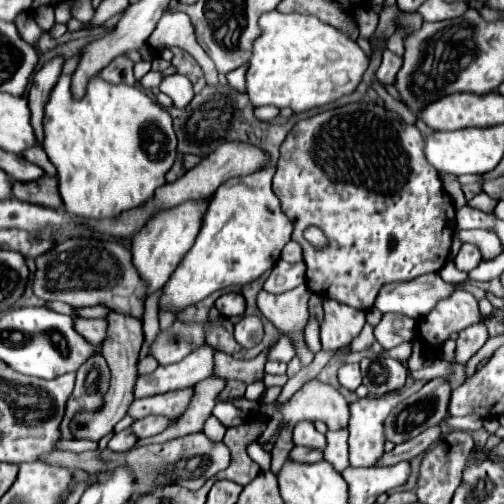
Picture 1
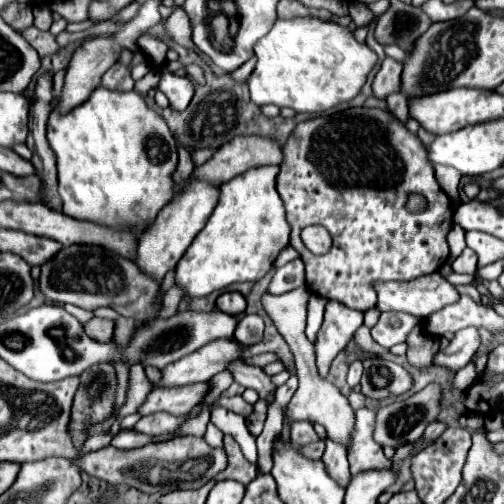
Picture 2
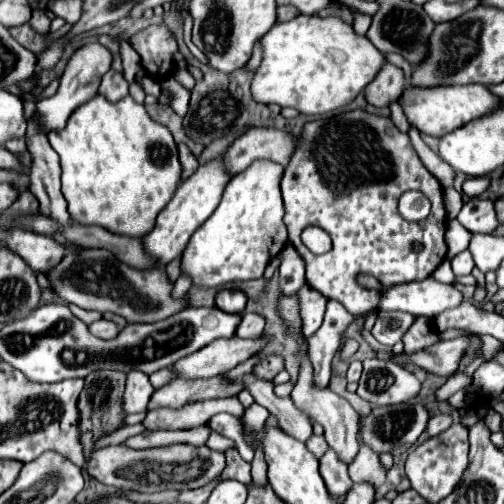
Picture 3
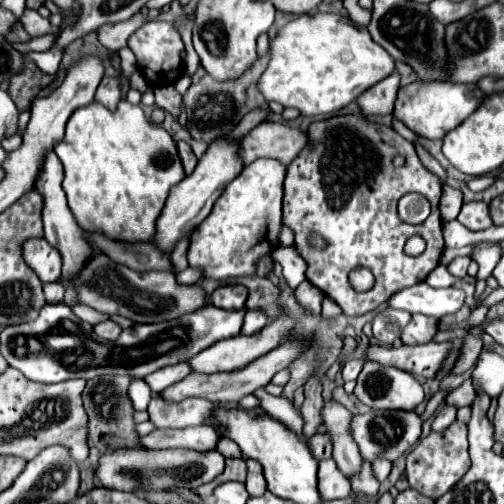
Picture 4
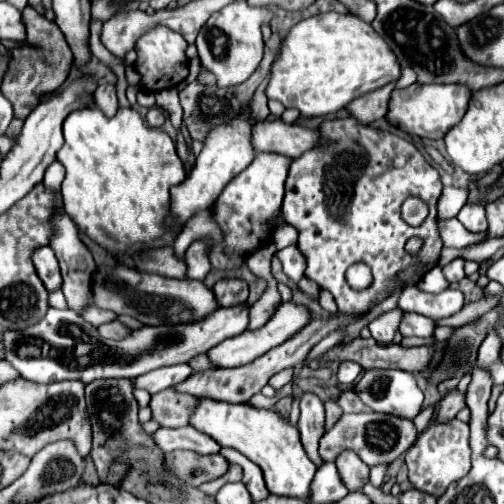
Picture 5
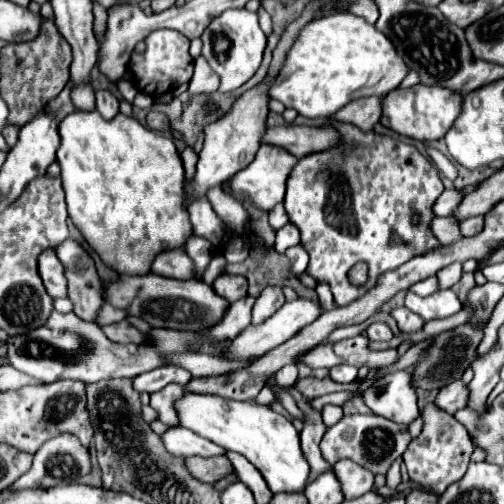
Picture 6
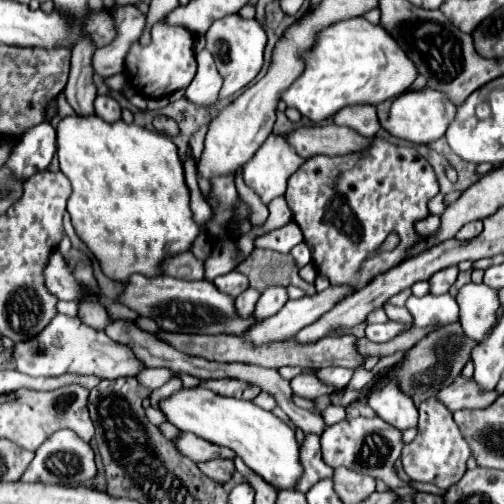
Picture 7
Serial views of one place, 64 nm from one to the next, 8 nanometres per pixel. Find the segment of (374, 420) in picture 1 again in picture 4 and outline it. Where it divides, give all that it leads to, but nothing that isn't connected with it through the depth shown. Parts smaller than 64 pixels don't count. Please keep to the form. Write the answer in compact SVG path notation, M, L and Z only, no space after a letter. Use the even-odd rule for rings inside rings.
M362 460L360 472L352 474L350 482L352 482L354 492L364 492L366 496L374 496L380 488L380 480L376 480L376 476L372 472L372 462L368 462L368 460Z

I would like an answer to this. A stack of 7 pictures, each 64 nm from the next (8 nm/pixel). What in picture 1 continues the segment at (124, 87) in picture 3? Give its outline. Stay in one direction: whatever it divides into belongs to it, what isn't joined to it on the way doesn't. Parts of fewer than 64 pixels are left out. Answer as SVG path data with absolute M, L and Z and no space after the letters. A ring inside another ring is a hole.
M116 56L102 72L100 76L110 82L110 84L136 84L136 78L134 78L134 72L132 72L132 66L134 62L128 58L128 56Z

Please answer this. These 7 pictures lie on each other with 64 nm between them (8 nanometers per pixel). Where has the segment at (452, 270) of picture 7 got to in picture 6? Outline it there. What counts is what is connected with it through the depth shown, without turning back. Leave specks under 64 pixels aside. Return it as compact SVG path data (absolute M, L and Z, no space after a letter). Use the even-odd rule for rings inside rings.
M454 262L454 264L446 266L446 268L442 268L436 276L440 280L440 288L452 288L462 276L462 262Z

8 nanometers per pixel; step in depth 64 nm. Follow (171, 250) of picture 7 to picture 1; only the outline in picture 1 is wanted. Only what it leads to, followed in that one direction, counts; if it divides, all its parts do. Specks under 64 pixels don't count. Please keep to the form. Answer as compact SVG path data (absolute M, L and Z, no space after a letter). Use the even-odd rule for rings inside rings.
M62 74L44 106L42 124L42 148L58 168L60 196L66 212L72 216L78 214L100 220L104 216L116 216L116 212L136 208L136 204L144 204L160 184L166 184L164 174L176 160L176 134L168 110L150 100L138 86L110 84L102 80L100 74L88 80L86 94L82 98L74 98L72 94L72 74Z

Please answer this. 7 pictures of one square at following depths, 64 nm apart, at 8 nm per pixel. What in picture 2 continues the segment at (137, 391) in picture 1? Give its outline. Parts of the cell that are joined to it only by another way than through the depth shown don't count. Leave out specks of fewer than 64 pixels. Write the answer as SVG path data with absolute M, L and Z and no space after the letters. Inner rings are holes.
M220 338L204 344L190 356L180 358L180 362L172 362L160 370L160 380L152 384L152 388L174 388L184 384L208 382L214 374L224 370L224 360L240 358L240 346L232 340Z

